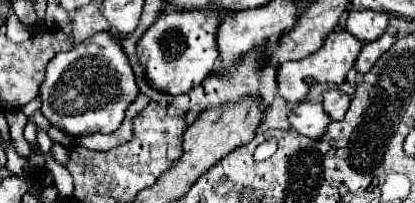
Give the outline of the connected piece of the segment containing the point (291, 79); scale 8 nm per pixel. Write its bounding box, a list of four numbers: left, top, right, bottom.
[278,31,362,103]

